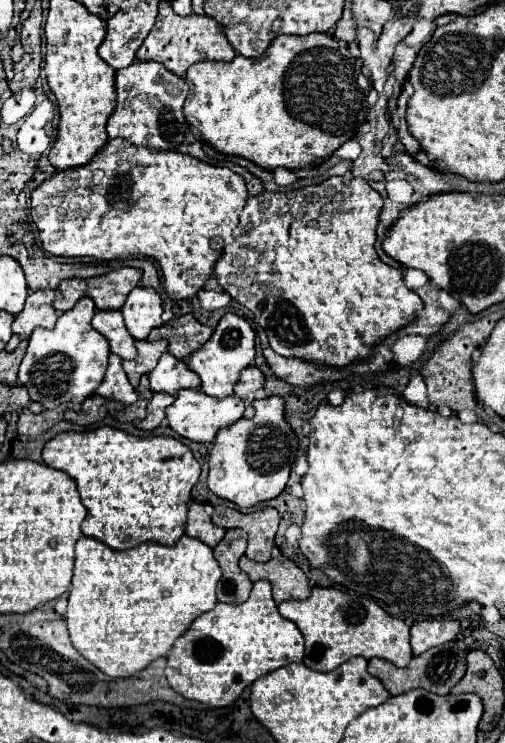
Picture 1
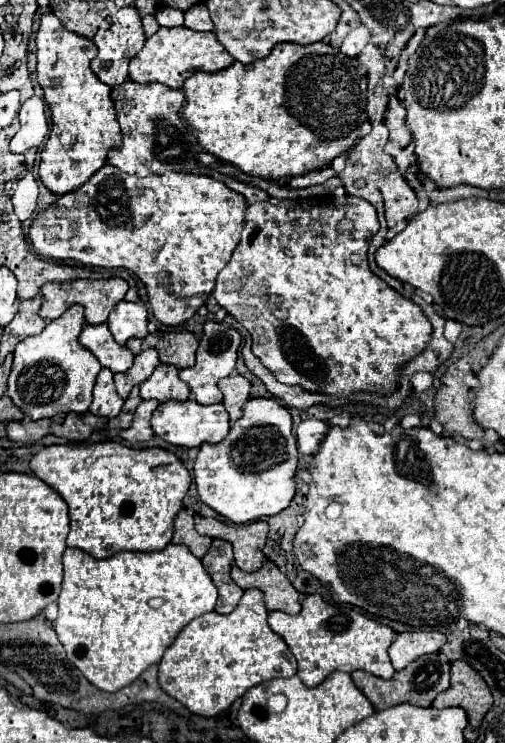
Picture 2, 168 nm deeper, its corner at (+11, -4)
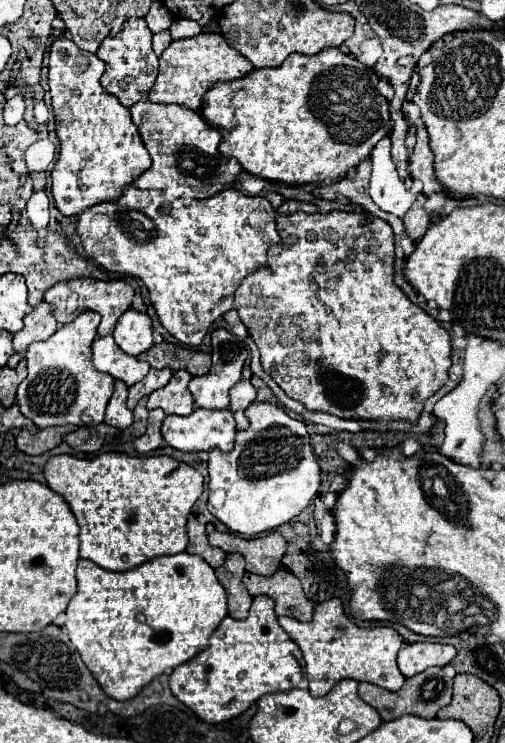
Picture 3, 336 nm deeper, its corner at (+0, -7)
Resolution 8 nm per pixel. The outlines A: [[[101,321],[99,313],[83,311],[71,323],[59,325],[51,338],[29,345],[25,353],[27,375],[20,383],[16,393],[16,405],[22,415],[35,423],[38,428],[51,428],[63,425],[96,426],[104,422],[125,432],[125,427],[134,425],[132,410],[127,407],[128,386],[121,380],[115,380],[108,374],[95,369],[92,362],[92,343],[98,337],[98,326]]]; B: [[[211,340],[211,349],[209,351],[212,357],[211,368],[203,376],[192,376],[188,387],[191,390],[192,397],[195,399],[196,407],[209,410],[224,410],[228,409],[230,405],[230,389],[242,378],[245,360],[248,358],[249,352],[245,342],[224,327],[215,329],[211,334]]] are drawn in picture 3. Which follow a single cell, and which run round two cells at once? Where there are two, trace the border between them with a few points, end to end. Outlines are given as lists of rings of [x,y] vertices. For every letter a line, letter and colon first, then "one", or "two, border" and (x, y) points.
A: two, border (116, 380), (113, 384), (111, 395), (106, 402), (103, 413), (104, 421)
B: one

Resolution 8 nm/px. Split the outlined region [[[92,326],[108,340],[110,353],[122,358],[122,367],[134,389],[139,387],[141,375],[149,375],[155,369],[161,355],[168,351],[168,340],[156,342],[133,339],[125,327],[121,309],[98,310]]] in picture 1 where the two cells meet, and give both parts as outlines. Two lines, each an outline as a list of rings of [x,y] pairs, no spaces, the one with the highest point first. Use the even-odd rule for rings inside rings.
[[[96,309],[92,326],[97,332],[103,334],[104,338],[107,338],[110,353],[119,356],[122,361],[135,358],[137,355],[135,339],[125,327],[121,309]]]
[[[159,339],[156,342],[147,340],[135,341],[137,355],[131,360],[122,361],[123,370],[134,389],[139,387],[141,375],[149,375],[155,369],[161,355],[168,351],[168,340]]]

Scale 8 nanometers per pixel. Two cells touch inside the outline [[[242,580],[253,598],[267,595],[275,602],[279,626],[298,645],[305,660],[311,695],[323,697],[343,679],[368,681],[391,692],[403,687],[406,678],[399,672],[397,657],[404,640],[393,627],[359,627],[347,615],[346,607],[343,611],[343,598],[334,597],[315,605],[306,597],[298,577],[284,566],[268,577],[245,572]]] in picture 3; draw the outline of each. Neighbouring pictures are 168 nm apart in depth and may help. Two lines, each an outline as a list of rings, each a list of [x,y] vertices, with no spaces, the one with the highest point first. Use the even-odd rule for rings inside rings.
[[[284,566],[268,577],[245,572],[242,580],[253,598],[256,595],[271,597],[278,616],[291,616],[301,622],[313,618],[314,602],[306,597],[298,577]]]
[[[334,597],[326,599],[315,605],[314,615],[311,621],[297,621],[291,616],[278,616],[278,623],[283,631],[298,645],[303,660],[305,660],[305,672],[308,679],[308,690],[315,697],[323,697],[333,689],[336,683],[343,679],[355,679],[355,681],[368,681],[387,691],[397,691],[403,687],[405,676],[399,672],[397,657],[399,650],[404,645],[401,635],[393,627],[359,627],[347,615],[347,609],[343,611],[343,598]]]

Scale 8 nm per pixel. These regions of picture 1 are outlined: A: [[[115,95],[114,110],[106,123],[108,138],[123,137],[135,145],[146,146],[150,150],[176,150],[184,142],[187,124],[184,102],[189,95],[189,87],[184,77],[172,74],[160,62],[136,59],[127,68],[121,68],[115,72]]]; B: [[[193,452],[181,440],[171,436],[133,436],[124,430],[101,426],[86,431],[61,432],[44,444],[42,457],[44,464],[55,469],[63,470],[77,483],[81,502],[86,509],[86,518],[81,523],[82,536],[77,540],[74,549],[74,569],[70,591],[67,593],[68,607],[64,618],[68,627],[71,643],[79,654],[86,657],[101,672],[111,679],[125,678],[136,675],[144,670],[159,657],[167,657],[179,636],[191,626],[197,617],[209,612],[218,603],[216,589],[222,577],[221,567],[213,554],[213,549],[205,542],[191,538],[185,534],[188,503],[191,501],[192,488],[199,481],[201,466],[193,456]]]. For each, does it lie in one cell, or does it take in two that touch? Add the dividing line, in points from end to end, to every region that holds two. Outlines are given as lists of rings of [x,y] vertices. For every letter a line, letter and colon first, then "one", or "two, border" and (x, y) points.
A: one
B: two, border (184, 534), (171, 545), (147, 541), (119, 550), (113, 549), (99, 539), (82, 535)

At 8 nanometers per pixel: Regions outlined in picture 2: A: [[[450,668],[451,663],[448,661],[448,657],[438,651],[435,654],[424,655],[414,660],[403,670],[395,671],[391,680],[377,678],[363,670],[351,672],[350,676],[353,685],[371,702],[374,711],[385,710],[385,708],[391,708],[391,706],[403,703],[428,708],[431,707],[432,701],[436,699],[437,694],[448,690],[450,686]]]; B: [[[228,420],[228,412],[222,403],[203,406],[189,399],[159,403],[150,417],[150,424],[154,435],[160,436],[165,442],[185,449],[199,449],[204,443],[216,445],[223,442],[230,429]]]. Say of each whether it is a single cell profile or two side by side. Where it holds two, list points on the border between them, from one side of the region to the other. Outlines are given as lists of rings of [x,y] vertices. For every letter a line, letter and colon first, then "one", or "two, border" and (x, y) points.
A: one
B: one

